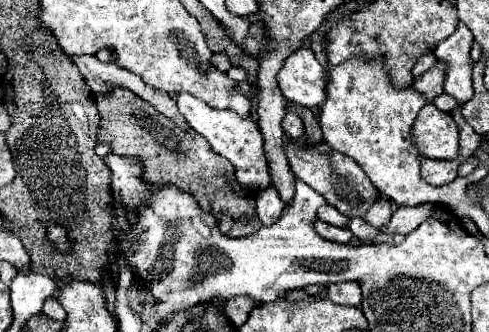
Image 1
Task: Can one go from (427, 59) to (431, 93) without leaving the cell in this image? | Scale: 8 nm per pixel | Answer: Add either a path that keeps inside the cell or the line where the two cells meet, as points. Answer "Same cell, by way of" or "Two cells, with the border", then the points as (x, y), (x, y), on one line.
Two cells, with the border (415, 77), (425, 74), (428, 70), (430, 70), (430, 68), (433, 65), (436, 65), (439, 61)

